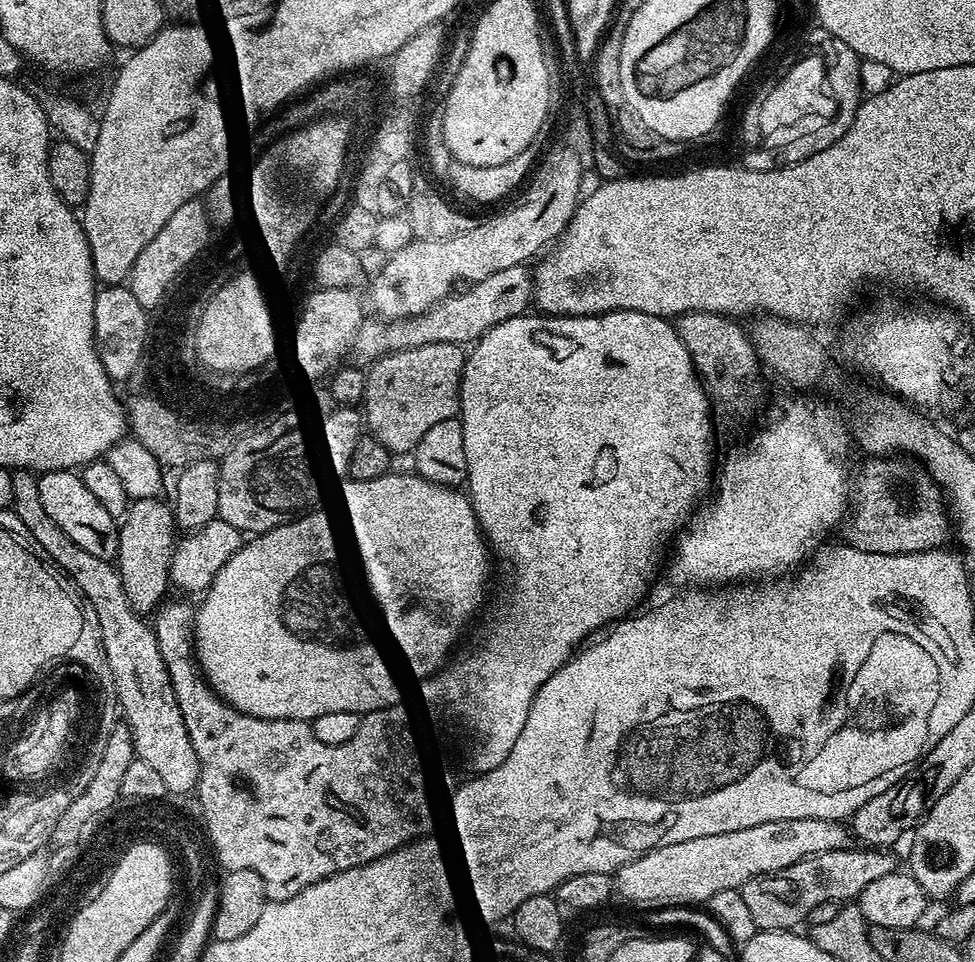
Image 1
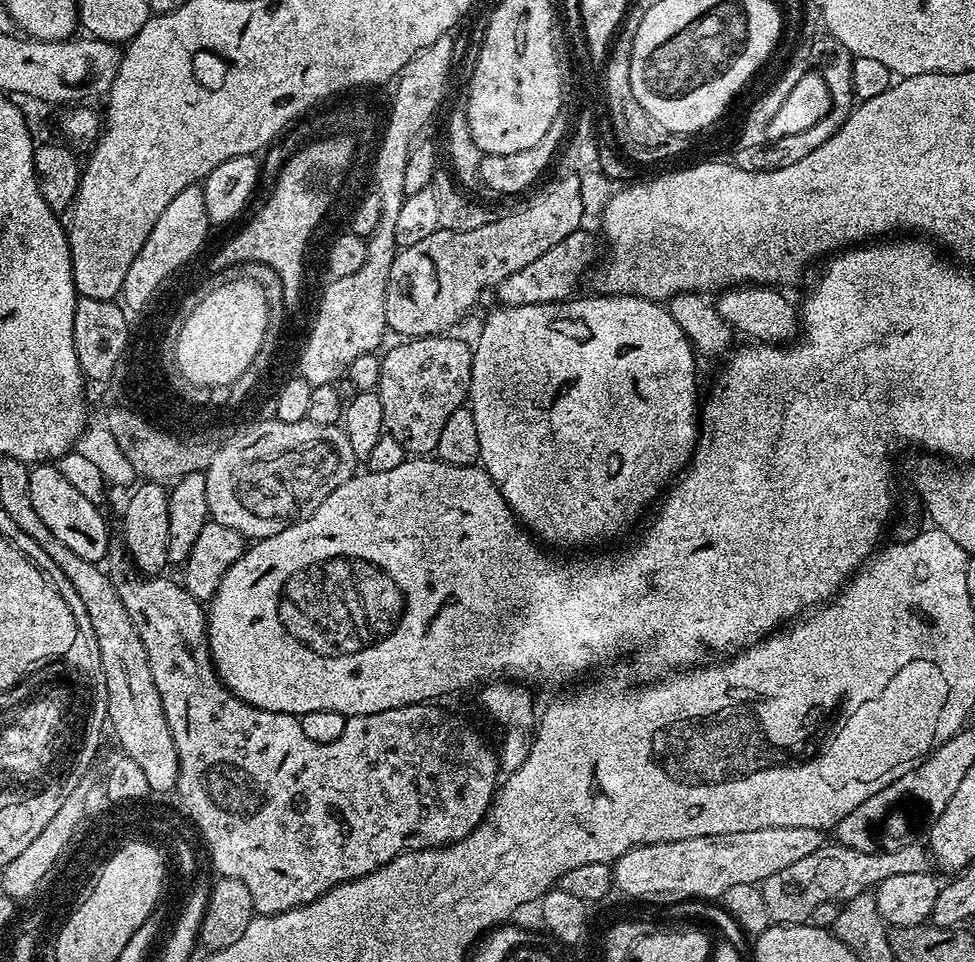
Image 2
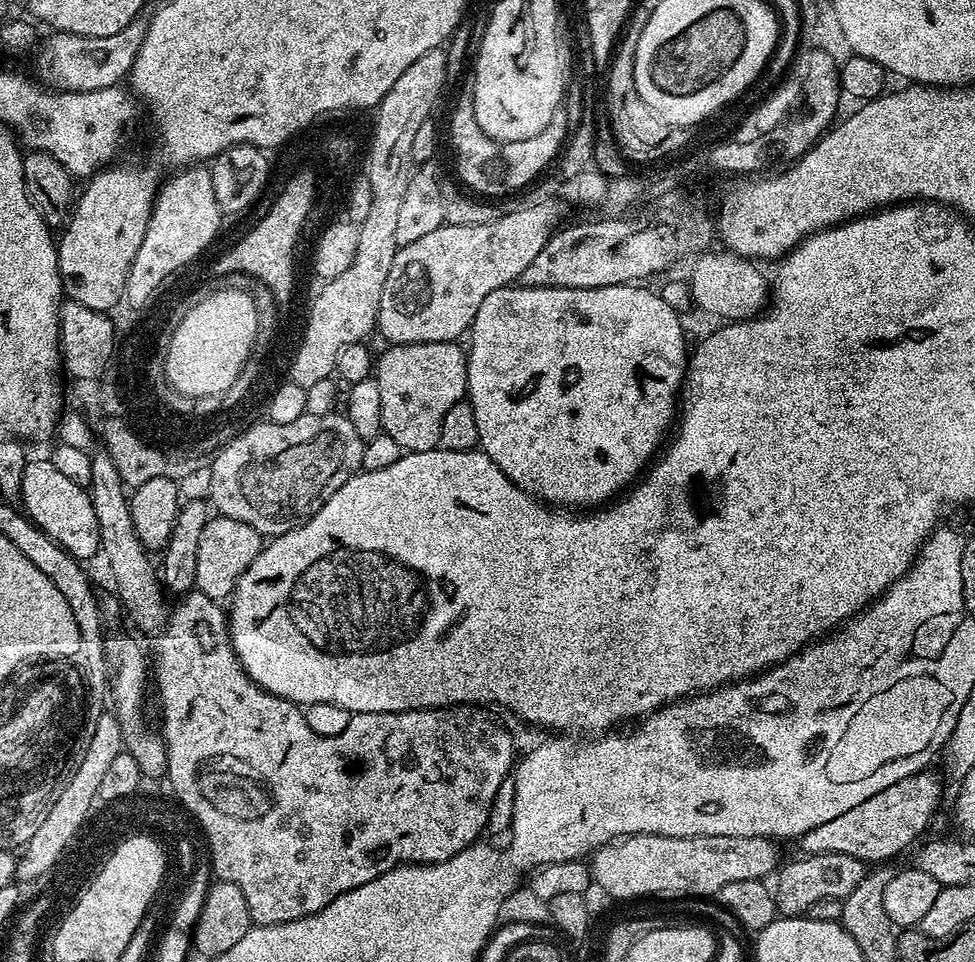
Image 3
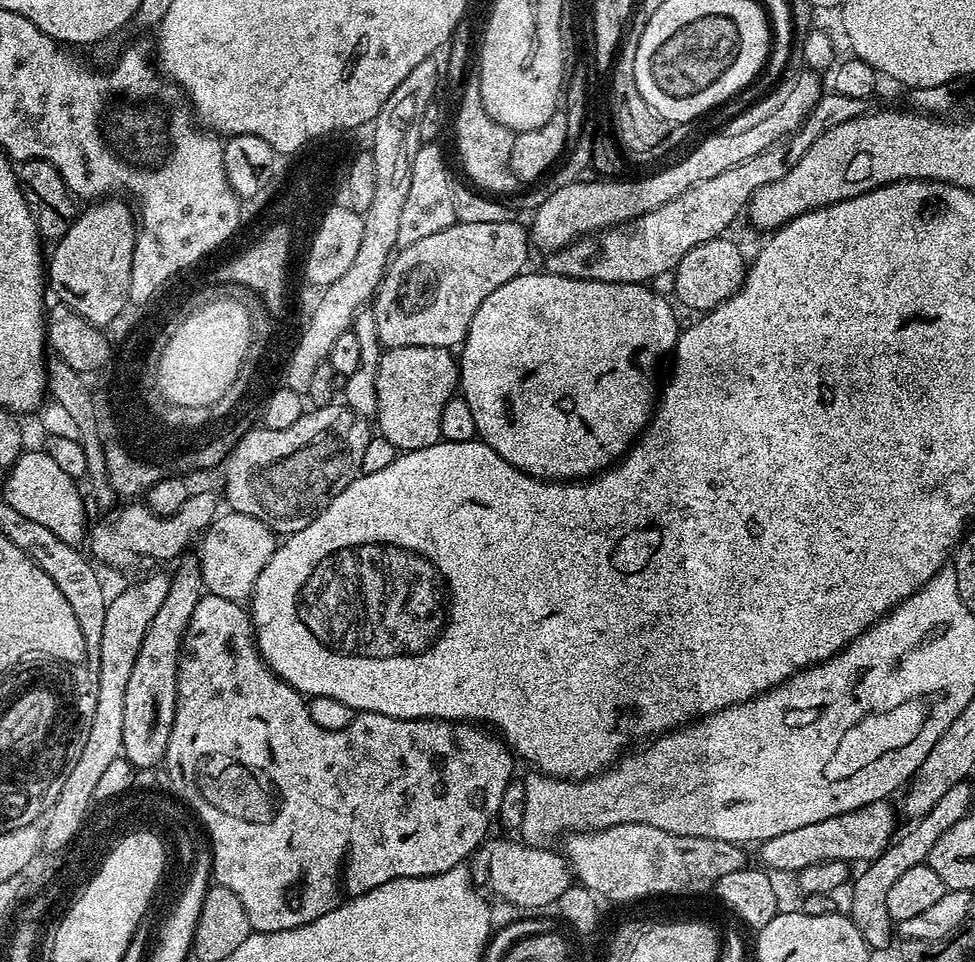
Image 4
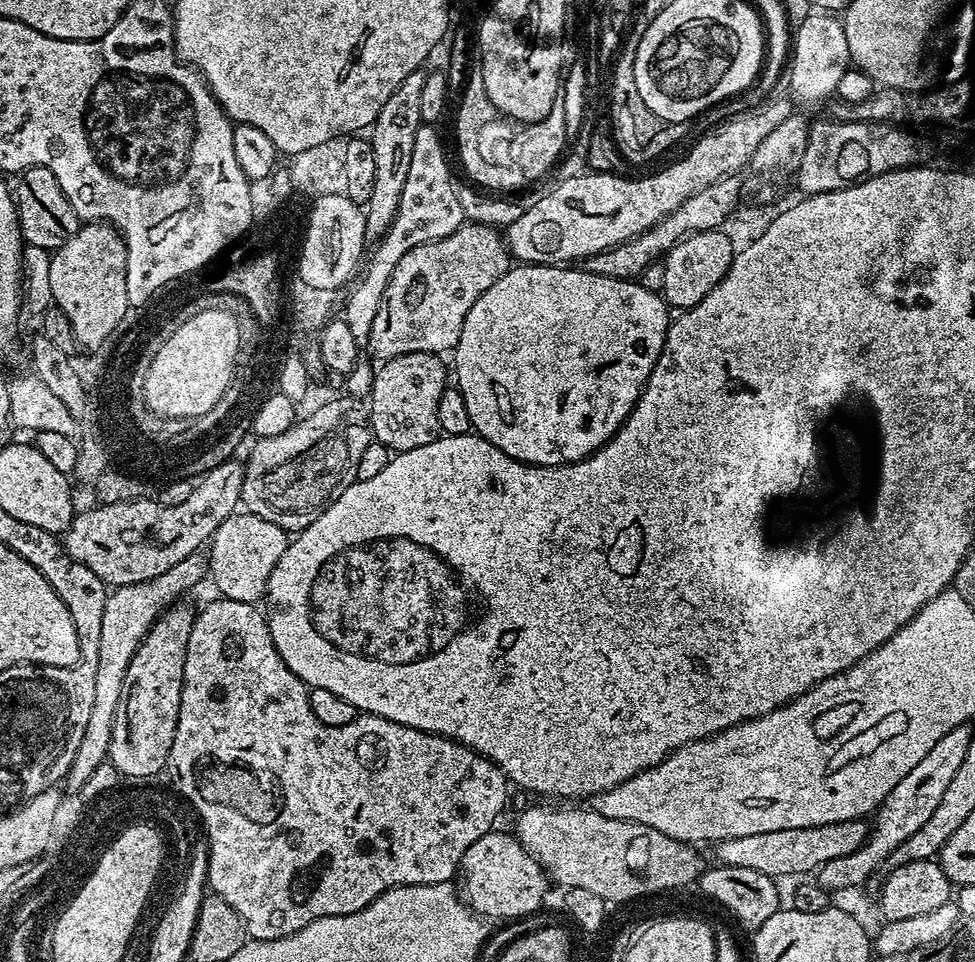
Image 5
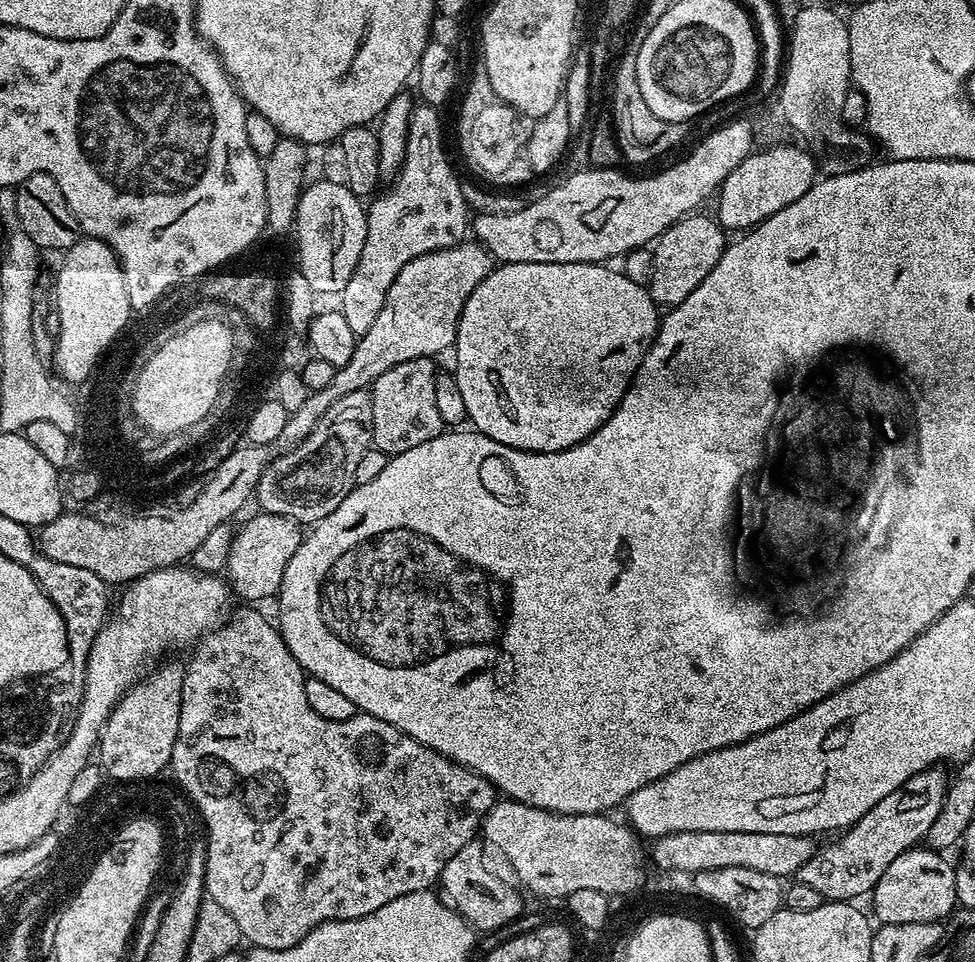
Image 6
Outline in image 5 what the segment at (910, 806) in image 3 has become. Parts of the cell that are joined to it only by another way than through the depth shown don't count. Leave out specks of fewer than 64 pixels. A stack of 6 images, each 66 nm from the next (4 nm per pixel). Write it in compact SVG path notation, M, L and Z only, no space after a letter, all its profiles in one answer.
M867 819L830 822L826 826L806 826L798 830L770 830L770 834L746 834L746 838L726 838L715 841L716 856L725 868L758 870L773 878L815 873L834 858L846 858L862 847L870 835Z

